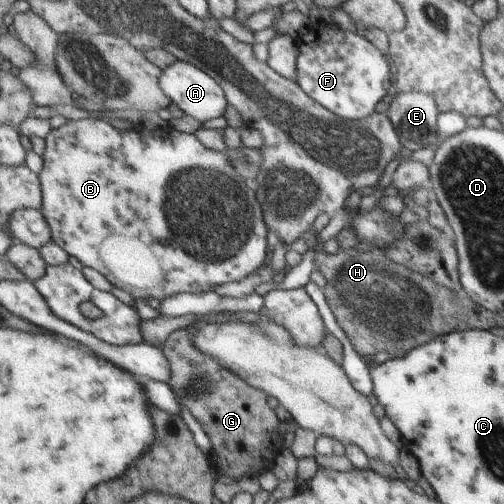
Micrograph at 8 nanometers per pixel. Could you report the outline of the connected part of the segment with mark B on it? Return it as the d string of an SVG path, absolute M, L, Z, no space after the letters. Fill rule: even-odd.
M86 118L68 120L64 126L53 128L44 140L44 166L39 175L43 199L40 212L49 224L51 240L61 246L69 256L78 258L83 266L100 272L110 284L114 284L114 287L128 291L134 299L142 298L142 300L157 302L178 292L212 291L212 288L220 288L220 284L240 282L264 265L268 230L262 218L256 184L238 176L224 152L216 152L204 147L195 134L178 132L170 126L153 131L151 126L143 124L133 125L132 130L118 130L102 119Z

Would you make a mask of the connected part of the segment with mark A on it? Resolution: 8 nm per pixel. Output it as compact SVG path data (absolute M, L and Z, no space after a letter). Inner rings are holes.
M177 61L174 64L170 64L162 72L159 86L170 102L176 104L184 114L201 123L220 118L224 115L228 105L224 90L207 73L186 61Z

